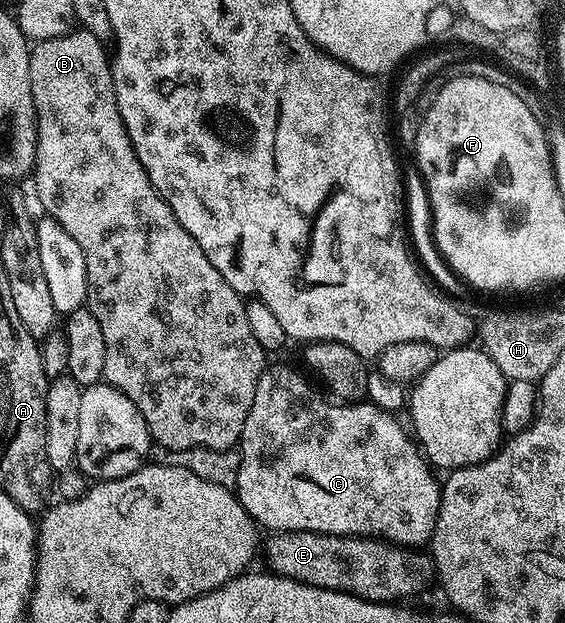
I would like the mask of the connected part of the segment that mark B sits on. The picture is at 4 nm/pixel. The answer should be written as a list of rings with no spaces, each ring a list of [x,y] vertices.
[[[76,28],[62,38],[35,43],[31,47],[30,78],[32,91],[36,101],[36,118],[38,126],[38,144],[36,145],[36,198],[40,201],[43,213],[49,218],[58,220],[75,242],[82,248],[82,256],[86,256],[86,272],[88,273],[88,300],[86,309],[102,324],[102,337],[106,340],[106,368],[103,381],[109,386],[118,388],[142,412],[148,425],[148,435],[153,443],[171,450],[189,450],[195,446],[205,446],[215,450],[231,450],[242,436],[242,428],[246,424],[246,416],[250,416],[250,404],[254,404],[254,392],[258,388],[258,380],[266,368],[266,351],[258,340],[254,340],[254,331],[246,320],[246,302],[241,294],[234,292],[226,280],[222,280],[222,272],[206,260],[206,252],[198,248],[198,240],[178,224],[170,204],[166,204],[160,193],[150,184],[150,176],[146,176],[146,168],[138,160],[134,152],[134,144],[122,124],[122,116],[118,112],[116,93],[112,83],[112,63],[109,51],[104,51],[105,43],[91,31]]]

